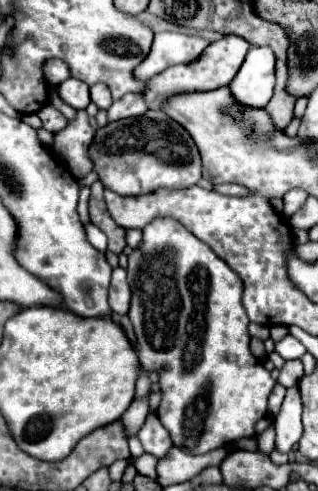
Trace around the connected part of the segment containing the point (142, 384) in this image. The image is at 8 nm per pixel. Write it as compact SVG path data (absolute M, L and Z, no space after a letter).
M142 370L138 376L135 389L135 398L142 398L150 391L151 382L148 377L148 372Z

